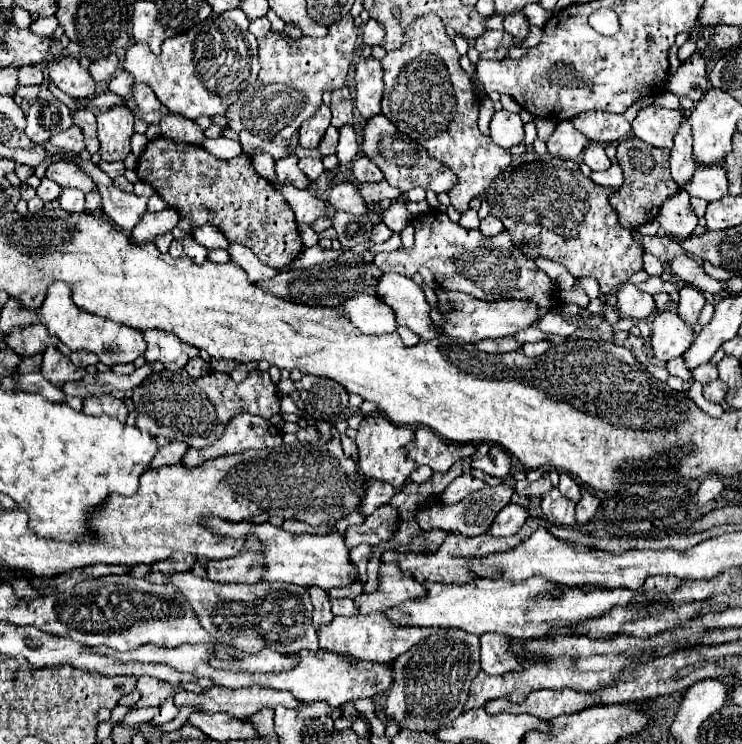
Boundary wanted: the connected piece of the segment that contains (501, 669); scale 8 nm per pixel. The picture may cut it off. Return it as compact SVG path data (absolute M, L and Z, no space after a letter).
M482 634L482 670L488 674L506 674L520 672L522 664L512 654L512 644L508 636L500 634Z

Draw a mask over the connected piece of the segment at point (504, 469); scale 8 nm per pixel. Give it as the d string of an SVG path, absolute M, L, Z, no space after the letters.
M492 446L484 458L472 460L472 468L484 470L494 478L506 478L510 472L510 454L500 446Z

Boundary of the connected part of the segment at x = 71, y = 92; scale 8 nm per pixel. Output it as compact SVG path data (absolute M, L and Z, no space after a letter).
M72 56L62 58L60 62L54 62L48 70L50 70L48 74L50 74L52 84L60 88L64 94L72 98L94 98L96 82L88 74L88 70L84 70L78 64L76 58Z

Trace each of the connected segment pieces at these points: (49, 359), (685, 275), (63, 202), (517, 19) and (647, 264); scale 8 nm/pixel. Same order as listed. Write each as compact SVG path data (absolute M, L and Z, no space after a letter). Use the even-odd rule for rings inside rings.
M46 348L44 350L44 360L42 360L40 372L54 386L62 386L64 382L80 380L86 376L86 370L84 368L80 370L80 366L74 366L70 362L70 358L66 358L58 348Z
M678 256L678 258L672 258L670 260L670 268L672 272L676 272L682 282L688 282L688 284L694 284L696 288L700 288L702 292L710 292L710 294L718 294L722 290L726 290L726 284L722 280L714 280L710 274L704 272L704 268L692 260L692 258L686 258L686 256Z
M74 188L62 190L62 196L58 202L68 214L84 212L84 192L80 192L80 190L74 190Z
M514 12L514 14L504 16L504 30L516 40L524 40L530 30L530 24L528 24L524 12Z
M644 254L644 270L650 276L660 276L662 270L664 270L664 264L656 256L652 256L652 254Z

